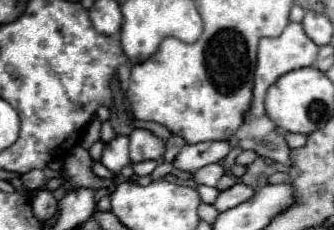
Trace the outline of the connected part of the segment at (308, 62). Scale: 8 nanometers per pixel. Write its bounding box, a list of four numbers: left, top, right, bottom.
[246,23,318,119]

